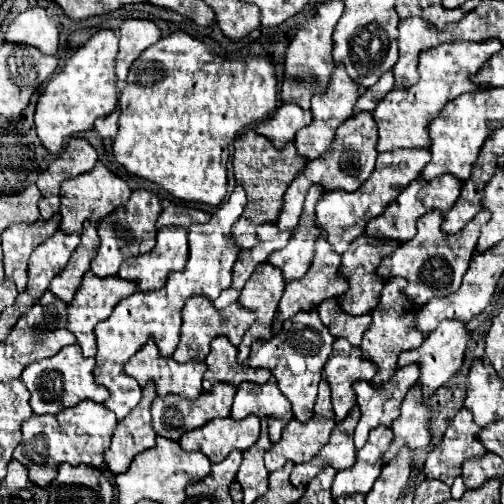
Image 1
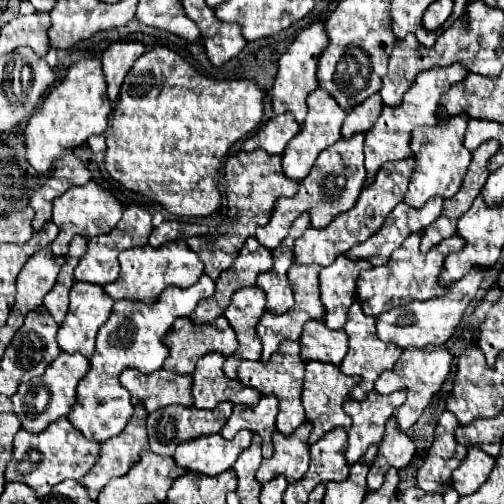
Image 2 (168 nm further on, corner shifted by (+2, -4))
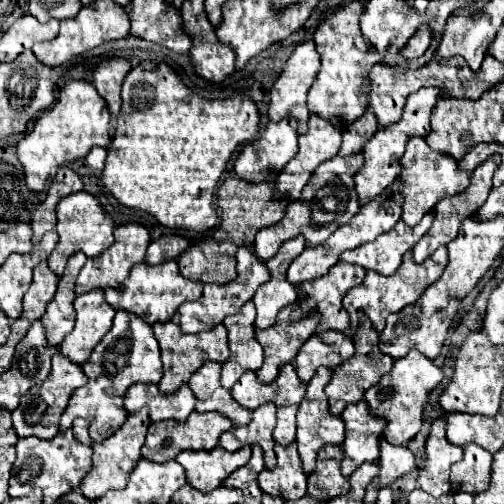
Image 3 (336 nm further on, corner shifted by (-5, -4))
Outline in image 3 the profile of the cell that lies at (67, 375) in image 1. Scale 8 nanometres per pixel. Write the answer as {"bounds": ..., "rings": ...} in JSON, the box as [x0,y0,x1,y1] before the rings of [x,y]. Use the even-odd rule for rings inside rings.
{"bounds":[12,352,88,440],"rings":[[[58,352],[52,358],[52,372],[50,372],[50,376],[40,386],[30,388],[22,396],[20,406],[12,412],[16,434],[20,438],[24,438],[24,436],[38,436],[38,438],[44,438],[44,440],[54,438],[60,432],[60,416],[62,416],[64,408],[68,406],[68,400],[70,400],[72,392],[76,388],[84,386],[86,382],[88,382],[88,376],[84,374],[82,366],[72,364],[70,360],[64,360],[64,356],[60,356],[60,352]]]}

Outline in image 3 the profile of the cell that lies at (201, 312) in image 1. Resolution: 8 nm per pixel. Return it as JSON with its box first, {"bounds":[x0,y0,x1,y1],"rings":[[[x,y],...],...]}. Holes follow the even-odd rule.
{"bounds":[154,322,228,394],"rings":[[[174,322],[154,324],[154,336],[160,342],[162,362],[164,362],[164,376],[158,386],[166,394],[174,392],[182,382],[188,382],[192,372],[196,372],[206,360],[216,360],[216,362],[228,360],[228,330],[224,328],[224,324],[218,324],[212,330],[200,334],[184,334],[182,328]]]}

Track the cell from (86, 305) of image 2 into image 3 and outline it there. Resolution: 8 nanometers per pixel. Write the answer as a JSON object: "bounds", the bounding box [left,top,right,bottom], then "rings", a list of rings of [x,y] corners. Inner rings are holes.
{"bounds":[60,290,116,364],"rings":[[[104,290],[76,296],[74,308],[76,308],[76,326],[62,340],[60,352],[72,362],[84,364],[92,354],[94,346],[112,328],[112,318],[116,310],[112,310],[110,304],[106,304]]]}

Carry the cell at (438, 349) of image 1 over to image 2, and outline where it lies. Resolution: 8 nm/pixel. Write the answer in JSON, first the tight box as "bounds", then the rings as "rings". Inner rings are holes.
{"bounds":[375,346,451,432],"rings":[[[443,346],[439,348],[425,348],[425,350],[417,350],[417,348],[405,348],[401,358],[397,360],[397,364],[393,366],[393,370],[387,370],[379,376],[379,380],[375,382],[375,390],[381,394],[391,394],[393,390],[407,390],[407,400],[403,406],[399,406],[395,410],[395,420],[399,430],[407,432],[417,418],[423,414],[423,410],[427,408],[427,404],[431,402],[431,398],[439,392],[441,384],[445,382],[449,370],[451,370],[451,352],[445,350]]]}

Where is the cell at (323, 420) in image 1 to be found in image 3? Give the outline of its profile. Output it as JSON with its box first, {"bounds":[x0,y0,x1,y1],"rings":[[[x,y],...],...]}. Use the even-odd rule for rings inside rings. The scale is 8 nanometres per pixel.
{"bounds":[258,442,308,500],"rings":[[[296,442],[290,446],[274,446],[278,464],[272,470],[262,470],[258,474],[260,490],[272,496],[284,496],[286,500],[298,500],[304,496],[308,486],[308,476],[302,470],[302,460],[296,452]]]}

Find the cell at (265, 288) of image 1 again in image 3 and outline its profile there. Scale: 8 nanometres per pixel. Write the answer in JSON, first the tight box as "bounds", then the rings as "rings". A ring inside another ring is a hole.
{"bounds":[222,300,264,388],"rings":[[[249,300],[235,315],[227,316],[223,324],[228,328],[228,342],[230,342],[230,360],[224,362],[222,370],[222,386],[232,388],[240,372],[258,370],[264,360],[264,352],[256,340],[254,321],[256,309],[252,300]]]}

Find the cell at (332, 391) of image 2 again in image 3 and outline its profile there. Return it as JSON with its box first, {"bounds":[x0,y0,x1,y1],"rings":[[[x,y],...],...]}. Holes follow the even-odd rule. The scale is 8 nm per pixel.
{"bounds":[296,366,344,474],"rings":[[[320,366],[314,374],[314,378],[308,382],[308,390],[306,396],[300,404],[298,410],[298,434],[296,434],[296,442],[298,442],[298,452],[304,464],[304,472],[310,474],[314,470],[316,464],[316,454],[322,446],[326,444],[342,444],[344,442],[344,420],[340,420],[340,416],[332,416],[332,412],[328,412],[328,400],[324,394],[324,386],[332,380],[332,370]]]}

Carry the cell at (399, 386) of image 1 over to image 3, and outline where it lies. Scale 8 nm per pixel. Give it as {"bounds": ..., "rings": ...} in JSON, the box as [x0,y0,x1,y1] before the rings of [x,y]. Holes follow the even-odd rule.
{"bounds":[342,400,386,476],"rings":[[[364,400],[358,404],[348,404],[342,412],[342,420],[346,422],[346,440],[342,442],[344,460],[342,474],[350,476],[360,464],[376,462],[380,456],[380,436],[386,428],[386,420],[370,416]]]}

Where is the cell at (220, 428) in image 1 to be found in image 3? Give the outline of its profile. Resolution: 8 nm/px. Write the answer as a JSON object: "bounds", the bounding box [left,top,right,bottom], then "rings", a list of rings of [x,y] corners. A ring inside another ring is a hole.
{"bounds":[176,446,250,492],"rings":[[[216,446],[212,452],[180,452],[176,462],[186,470],[188,484],[200,492],[210,492],[218,488],[236,468],[244,466],[250,458],[250,448],[240,448],[240,452],[228,452]]]}

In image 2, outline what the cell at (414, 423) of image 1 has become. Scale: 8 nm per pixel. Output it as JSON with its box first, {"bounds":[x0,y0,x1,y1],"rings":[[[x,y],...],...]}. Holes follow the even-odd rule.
{"bounds":[369,418,415,476],"rings":[[[391,418],[385,426],[385,436],[379,444],[378,454],[369,468],[369,473],[379,473],[385,471],[384,476],[389,468],[405,468],[415,454],[415,444],[405,432],[397,432],[397,424]]]}

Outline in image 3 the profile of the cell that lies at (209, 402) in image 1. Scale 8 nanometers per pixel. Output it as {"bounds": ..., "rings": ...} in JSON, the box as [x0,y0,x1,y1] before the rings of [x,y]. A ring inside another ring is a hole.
{"bounds":[142,412,232,462],"rings":[[[192,412],[186,422],[176,422],[176,420],[164,420],[160,424],[150,424],[146,444],[142,448],[142,456],[148,460],[156,462],[166,462],[174,460],[178,452],[182,450],[212,450],[218,444],[218,438],[222,432],[232,428],[232,420],[226,416],[220,416],[218,412]]]}

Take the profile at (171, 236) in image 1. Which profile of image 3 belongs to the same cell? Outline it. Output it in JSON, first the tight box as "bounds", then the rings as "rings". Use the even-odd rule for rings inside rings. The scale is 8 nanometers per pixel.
{"bounds":[104,260,204,324],"rings":[[[164,260],[164,264],[156,264],[156,266],[140,262],[140,264],[136,264],[136,268],[132,268],[128,280],[124,280],[122,286],[106,288],[104,296],[114,310],[134,312],[144,322],[154,324],[154,322],[172,320],[172,316],[176,314],[176,310],[182,302],[198,300],[202,296],[202,286],[204,284],[196,284],[194,280],[188,280],[180,274],[178,260]]]}

